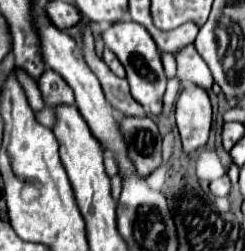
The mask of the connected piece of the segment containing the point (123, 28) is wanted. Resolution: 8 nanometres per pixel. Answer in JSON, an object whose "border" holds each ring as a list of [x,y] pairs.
{"border":[[[132,20],[118,22],[118,24],[112,24],[104,32],[104,42],[118,56],[122,66],[126,68],[126,80],[130,84],[132,98],[138,100],[138,104],[142,104],[144,108],[148,108],[150,114],[158,116],[162,112],[162,96],[164,96],[164,90],[166,90],[166,74],[164,74],[162,62],[160,62],[158,46],[152,40],[152,36],[148,34],[148,30],[144,26],[132,22]]]}

